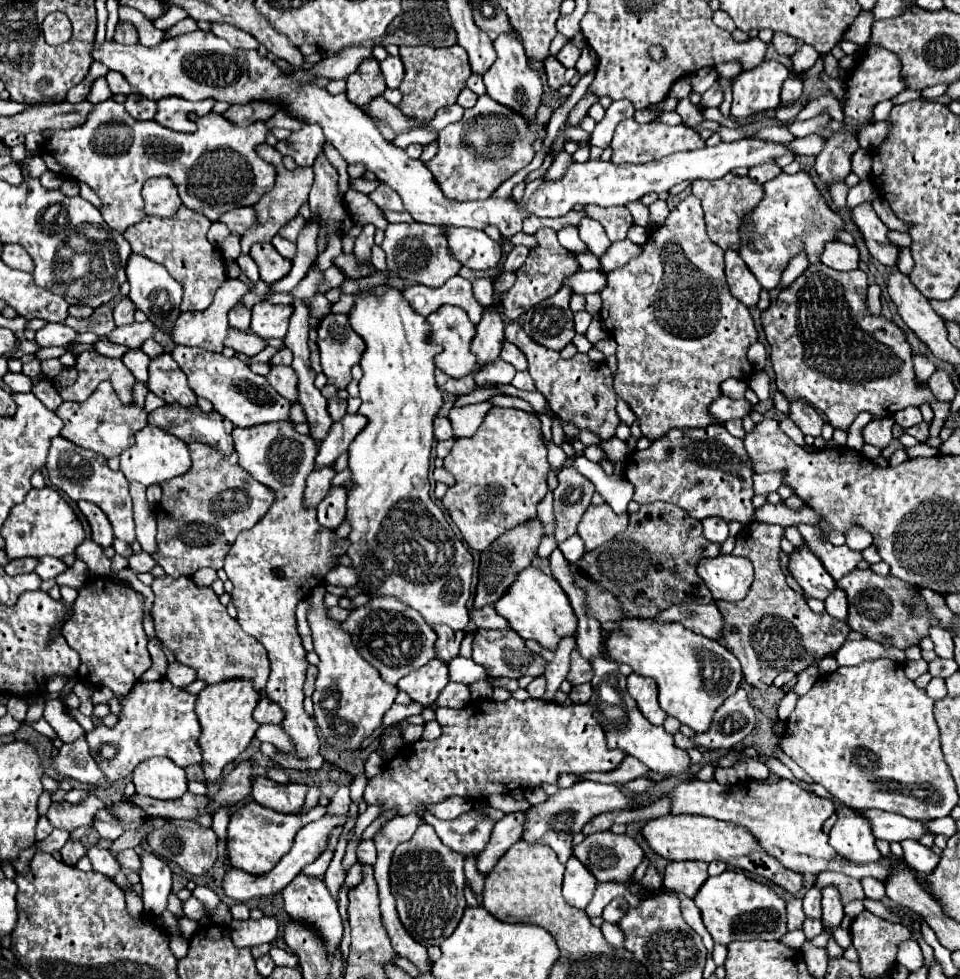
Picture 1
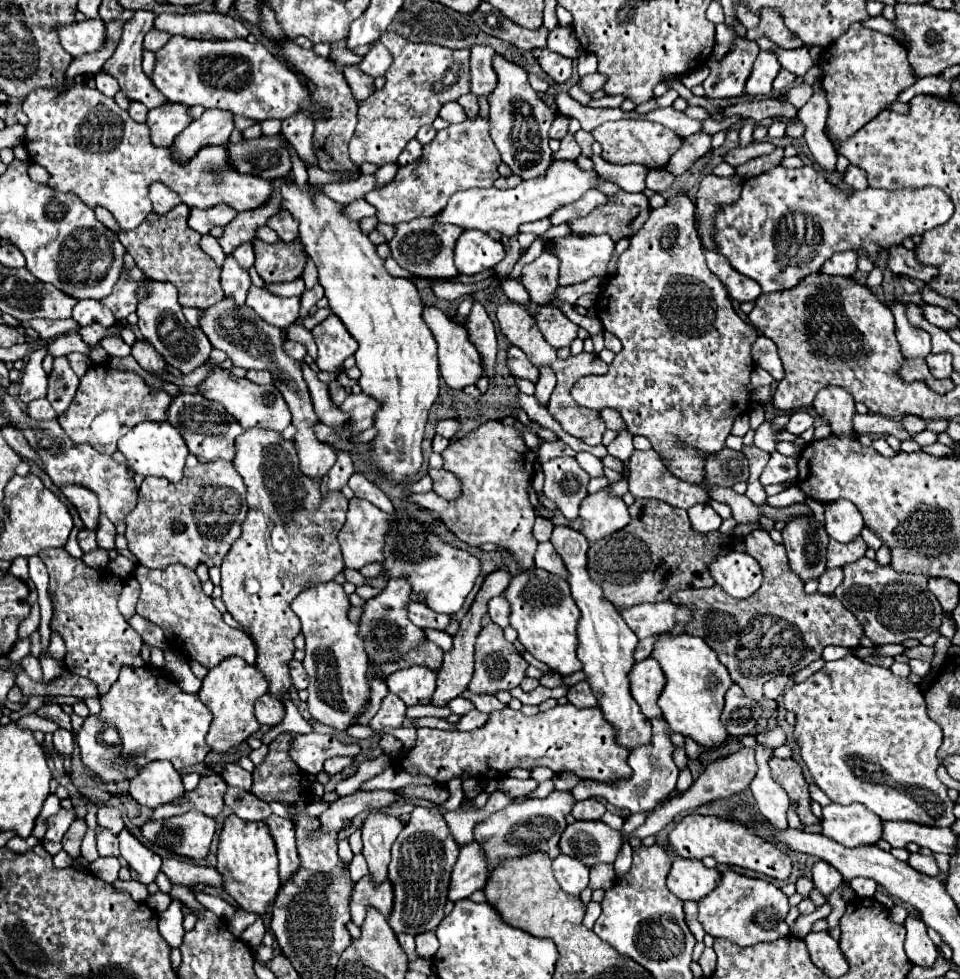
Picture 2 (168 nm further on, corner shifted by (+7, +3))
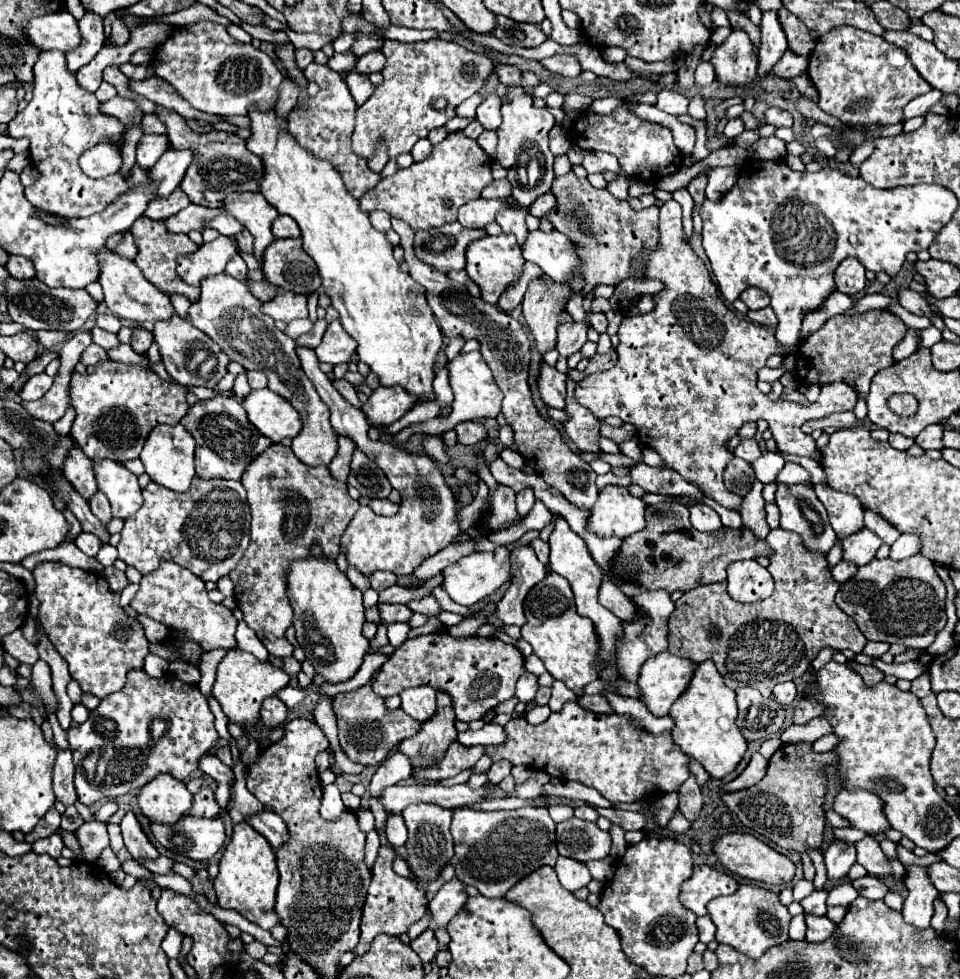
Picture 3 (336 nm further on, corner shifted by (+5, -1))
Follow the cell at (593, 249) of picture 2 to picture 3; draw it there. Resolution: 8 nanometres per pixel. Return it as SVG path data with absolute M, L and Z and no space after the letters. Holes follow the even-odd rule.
M528 231L528 237L522 245L524 259L538 265L548 277L554 281L566 281L570 283L574 295L568 301L566 311L570 317L578 323L586 323L586 313L582 307L582 279L574 277L574 271L578 267L578 255L576 249L568 243L566 235L558 231Z

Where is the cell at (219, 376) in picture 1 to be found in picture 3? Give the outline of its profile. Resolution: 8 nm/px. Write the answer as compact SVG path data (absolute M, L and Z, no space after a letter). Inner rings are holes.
M268 387L252 391L242 405L246 407L250 423L274 443L280 443L284 437L294 439L302 431L300 413Z

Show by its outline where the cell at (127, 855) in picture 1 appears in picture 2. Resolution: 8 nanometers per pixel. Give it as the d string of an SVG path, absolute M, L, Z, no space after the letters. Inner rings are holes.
M98 827L96 837L98 837L98 853L100 853L100 857L120 857L118 837L116 835L112 835L110 831Z

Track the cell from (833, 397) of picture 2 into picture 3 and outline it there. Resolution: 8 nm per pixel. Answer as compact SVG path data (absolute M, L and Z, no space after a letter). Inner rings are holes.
M670 199L660 205L660 245L648 255L646 277L660 279L666 289L656 299L656 309L646 315L626 315L618 329L618 363L606 373L588 375L576 387L576 399L588 407L598 419L620 417L624 423L636 425L640 433L640 443L656 449L666 465L678 471L688 483L700 487L704 495L710 495L726 509L736 509L742 499L730 495L722 483L722 473L730 459L734 457L726 449L726 441L738 433L746 421L764 419L770 425L774 441L780 445L780 451L790 455L808 455L816 451L816 443L810 435L802 433L802 423L808 419L820 419L838 411L852 411L858 399L858 393L846 383L830 383L820 389L818 399L804 407L792 401L772 401L768 395L762 395L756 387L756 371L766 365L770 355L786 355L786 349L778 343L772 329L764 329L758 323L738 319L718 295L718 289L700 257L684 241L682 233L682 207Z

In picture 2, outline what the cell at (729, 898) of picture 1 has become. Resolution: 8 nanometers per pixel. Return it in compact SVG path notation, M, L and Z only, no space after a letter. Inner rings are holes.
M730 869L722 873L718 887L698 901L698 921L702 923L704 931L716 939L724 937L740 947L748 947L748 945L754 945L760 941L776 941L780 937L788 937L790 931L784 921L786 915L788 915L788 897L776 885L772 885L764 879L750 879L750 877L738 875Z

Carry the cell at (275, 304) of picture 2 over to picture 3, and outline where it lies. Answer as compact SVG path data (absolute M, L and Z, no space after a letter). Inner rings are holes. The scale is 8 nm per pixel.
M280 291L272 301L262 305L262 311L270 315L274 321L290 323L294 319L308 317L306 295L294 295L292 291Z

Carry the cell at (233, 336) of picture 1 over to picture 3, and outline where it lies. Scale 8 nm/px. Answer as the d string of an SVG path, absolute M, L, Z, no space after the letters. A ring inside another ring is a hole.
M218 273L202 279L200 297L190 307L190 321L194 327L204 331L212 341L216 341L232 357L232 361L238 361L246 371L250 369L262 371L268 377L268 387L274 393L286 397L286 401L294 403L294 407L298 407L304 427L302 435L298 435L292 441L294 455L310 467L330 465L330 461L336 455L338 441L334 429L330 427L328 419L330 415L326 411L326 403L318 399L314 385L310 383L310 379L306 379L296 357L296 343L288 335L284 335L284 331L276 329L274 319L262 313L260 307L262 301L248 291L246 283L226 273Z

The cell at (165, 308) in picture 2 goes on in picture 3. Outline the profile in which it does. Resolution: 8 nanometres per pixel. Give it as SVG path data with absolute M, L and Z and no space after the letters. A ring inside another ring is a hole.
M170 319L172 323L156 323L154 325L154 341L160 347L162 363L170 377L182 385L194 385L194 387L208 387L214 389L218 381L228 373L230 357L202 331L198 331L190 321L186 319Z

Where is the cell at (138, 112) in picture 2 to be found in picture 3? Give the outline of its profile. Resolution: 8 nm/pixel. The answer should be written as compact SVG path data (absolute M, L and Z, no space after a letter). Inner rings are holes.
M144 115L142 121L142 131L144 133L154 133L154 135L166 135L166 125L158 119L158 115Z

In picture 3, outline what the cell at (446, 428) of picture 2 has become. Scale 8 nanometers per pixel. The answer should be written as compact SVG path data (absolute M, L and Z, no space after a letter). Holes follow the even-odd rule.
M478 421L458 423L454 427L454 431L458 433L458 443L462 443L462 445L474 445L474 443L480 443L480 441L488 439L486 427L482 423L478 423Z

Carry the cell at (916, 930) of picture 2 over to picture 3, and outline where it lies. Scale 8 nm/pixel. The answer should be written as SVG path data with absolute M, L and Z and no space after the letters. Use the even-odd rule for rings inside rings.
M910 865L906 867L904 879L904 885L908 887L908 897L904 901L902 915L908 923L916 925L918 929L926 929L930 925L934 913L932 901L938 897L938 891L934 891L934 885L930 883L930 877L926 873L926 867Z

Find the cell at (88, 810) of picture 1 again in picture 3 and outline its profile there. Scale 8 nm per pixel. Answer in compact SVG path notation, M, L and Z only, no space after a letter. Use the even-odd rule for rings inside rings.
M54 833L54 835L46 837L46 839L38 839L38 841L32 843L32 851L34 851L34 853L38 853L38 855L46 853L46 855L50 855L52 859L58 859L58 857L60 857L62 847L64 847L64 843L62 843L62 839L60 839L58 833Z

